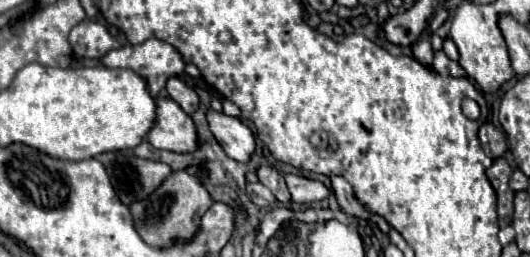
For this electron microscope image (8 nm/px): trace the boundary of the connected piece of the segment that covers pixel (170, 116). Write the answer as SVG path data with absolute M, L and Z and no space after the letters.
M157 99L155 125L147 133L147 141L155 149L187 153L197 149L197 135L191 117L171 99Z

